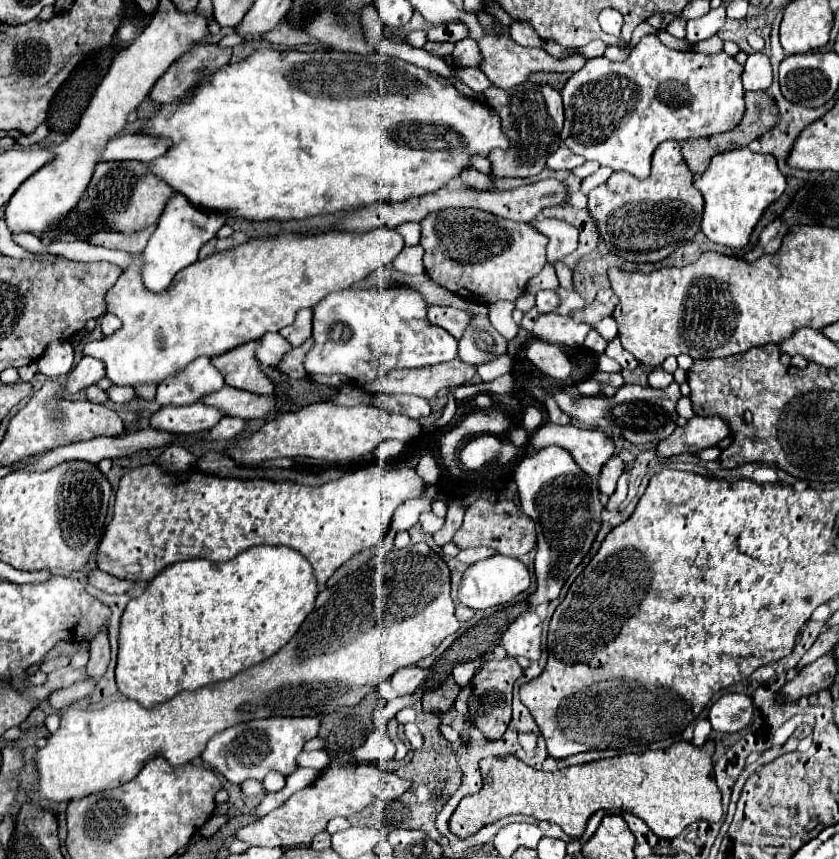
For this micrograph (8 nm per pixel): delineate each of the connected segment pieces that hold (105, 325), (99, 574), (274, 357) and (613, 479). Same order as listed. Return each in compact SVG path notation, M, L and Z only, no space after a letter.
M105 313L101 317L101 329L103 329L103 335L113 335L115 331L121 329L121 319L117 319L117 315L113 313Z
M99 569L91 571L87 579L89 579L91 585L95 585L97 589L107 591L107 593L127 593L129 589L135 587L135 581L117 579L117 577L113 577L113 575L109 575L109 573L103 573L103 571L99 571Z
M267 333L261 337L259 343L261 343L261 347L257 349L257 357L267 367L279 367L281 359L291 349L291 343L285 337L281 337L279 333Z
M613 455L613 459L609 459L609 463L605 463L605 467L601 469L601 475L599 475L599 491L603 495L611 495L615 491L615 485L623 473L623 467L625 467L623 459L617 455Z

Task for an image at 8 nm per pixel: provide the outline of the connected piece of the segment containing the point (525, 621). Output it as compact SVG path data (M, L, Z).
M525 611L521 613L503 633L503 645L507 649L509 657L527 657L527 659L539 659L541 655L541 619Z

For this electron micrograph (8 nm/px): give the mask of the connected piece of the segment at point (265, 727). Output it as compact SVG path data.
M267 717L237 723L217 733L201 753L201 759L219 771L227 781L241 785L247 779L263 781L269 771L281 775L297 771L297 755L303 745L313 739L319 731L319 717Z

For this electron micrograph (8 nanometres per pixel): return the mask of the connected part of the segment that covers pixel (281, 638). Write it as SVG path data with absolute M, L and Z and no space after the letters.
M251 547L223 563L191 559L169 565L123 611L115 669L117 687L143 707L153 707L179 691L195 691L209 683L231 679L285 647L311 613L317 593L319 585L313 567L289 547Z

